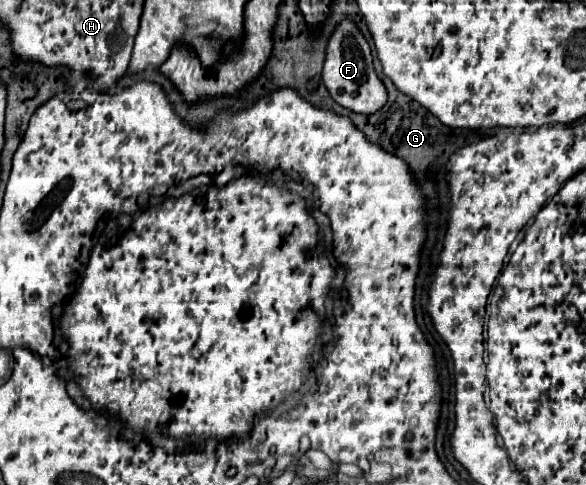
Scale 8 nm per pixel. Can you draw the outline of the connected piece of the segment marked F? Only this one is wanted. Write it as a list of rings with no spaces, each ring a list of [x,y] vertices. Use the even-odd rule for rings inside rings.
[[[346,18],[332,34],[330,42],[328,42],[328,52],[326,52],[326,62],[324,62],[324,72],[322,72],[324,84],[330,92],[330,96],[336,100],[336,104],[340,104],[342,108],[348,108],[352,112],[358,114],[374,114],[378,112],[386,100],[386,88],[382,84],[382,80],[376,76],[374,66],[372,66],[372,54],[370,54],[370,46],[364,40],[362,32],[356,28],[356,24]]]

